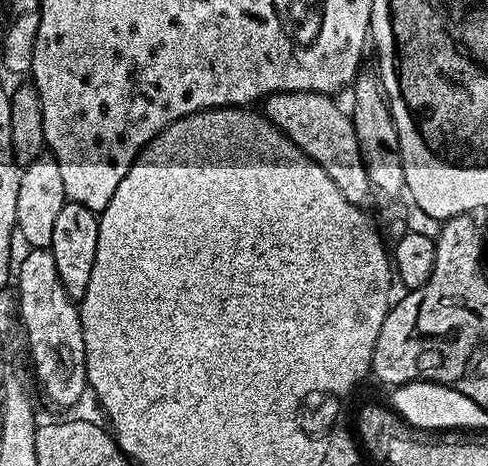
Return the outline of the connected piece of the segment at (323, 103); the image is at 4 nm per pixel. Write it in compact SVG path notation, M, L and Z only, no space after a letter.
M284 91L267 94L260 106L260 113L271 122L290 143L311 158L332 180L340 192L354 205L365 205L366 198L372 194L368 172L362 163L360 148L356 140L356 128L349 113L334 103L328 94L316 91Z

